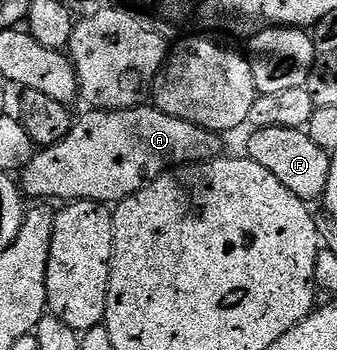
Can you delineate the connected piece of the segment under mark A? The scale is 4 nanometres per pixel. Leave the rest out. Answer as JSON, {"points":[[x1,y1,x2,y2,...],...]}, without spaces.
{"points":[[141,107,139,109,97,109,88,111,85,117,77,116,72,123,72,130,66,135,66,139,62,139,53,145,45,145,34,155,34,159,30,163,26,163,26,167,21,169,18,174,19,184,22,186,23,192,29,198,32,197,53,197,59,203,71,203,73,201,99,201,101,203,119,203,125,201,130,195,134,195,138,191,142,191,152,181,177,167,185,165,199,165,201,161,215,161,217,157,225,152,221,134,211,133,202,127,198,127,194,123,186,123,186,119,174,119,174,115,166,115,162,110,155,107]]}

